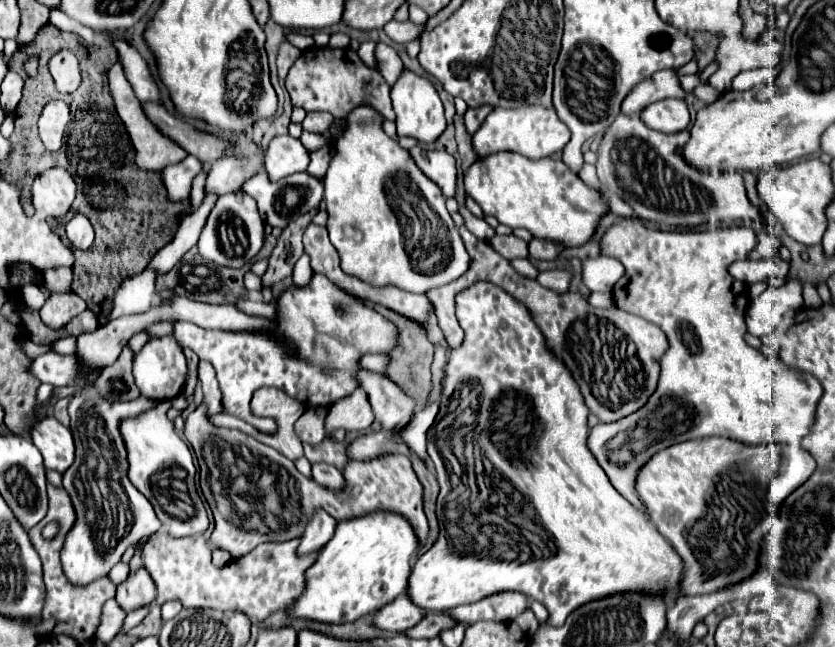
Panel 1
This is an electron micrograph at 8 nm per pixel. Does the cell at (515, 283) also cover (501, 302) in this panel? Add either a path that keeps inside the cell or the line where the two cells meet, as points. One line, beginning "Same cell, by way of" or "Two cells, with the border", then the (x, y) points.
Two cells, with the border (482, 282), (494, 283), (495, 286), (501, 287), (510, 295), (513, 295), (519, 302), (525, 303), (526, 307), (530, 308), (530, 311)

